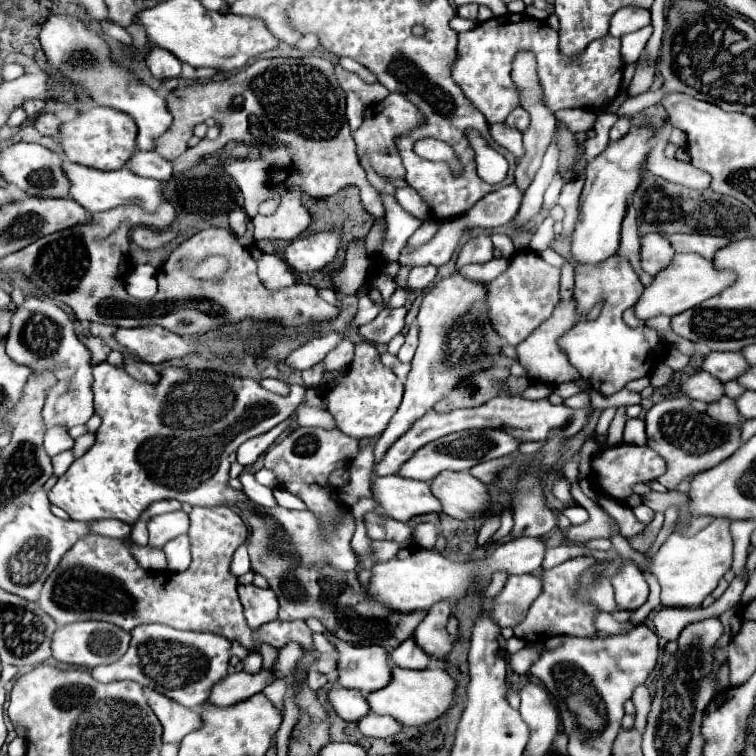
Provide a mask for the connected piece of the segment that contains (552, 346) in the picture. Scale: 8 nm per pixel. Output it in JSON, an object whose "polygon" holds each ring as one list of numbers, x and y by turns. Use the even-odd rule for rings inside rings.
{"polygon":[[570,297,570,299,560,299,560,303,554,307,554,313,548,321,544,321,524,343,520,343,516,347,518,351,518,359,520,359,520,365,528,371,528,377,532,381,540,381,540,383,550,383,550,385,560,385,560,383,566,383,566,381,574,381,574,379,580,379,580,373,576,367,572,367,572,363,568,361,568,355,564,353,564,349,558,347,558,339,568,333,576,323,580,321,588,321,588,319,596,319,598,313,600,313,600,307,602,303,594,305,586,315,580,315,576,311,576,299]]}

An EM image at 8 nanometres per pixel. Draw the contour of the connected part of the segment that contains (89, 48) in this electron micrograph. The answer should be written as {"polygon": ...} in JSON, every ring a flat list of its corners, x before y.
{"polygon":[[52,15,42,27,40,43,48,61,58,69,58,73,64,79,82,83,90,91,96,105,108,105,128,113,138,125,138,149,154,151,156,139,164,135,164,131,168,131,172,125,172,115,166,109,166,101,154,89,142,85,130,71,114,65,110,59,110,49,98,33,90,31,84,21,76,17]]}

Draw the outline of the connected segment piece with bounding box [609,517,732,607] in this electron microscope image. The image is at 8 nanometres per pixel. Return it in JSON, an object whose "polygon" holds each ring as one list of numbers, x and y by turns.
{"polygon":[[716,517,706,529,694,537,682,537,672,533,668,541,660,547,658,555,648,563,644,555,631,549,628,541,619,532,618,524,612,519,612,535,609,541,623,559,634,559,640,567,648,567,660,581,662,587,662,605,666,607,700,607,702,601,716,589,718,581,726,575,732,565,732,535,730,519]]}

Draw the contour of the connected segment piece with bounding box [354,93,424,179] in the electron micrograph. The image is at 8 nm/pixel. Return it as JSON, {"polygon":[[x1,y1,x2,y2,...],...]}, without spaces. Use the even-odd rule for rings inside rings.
{"polygon":[[390,93,384,101,370,105,364,115,364,123,358,127,354,133,356,141,356,153,358,157,368,157,370,167,382,175,382,177,392,177,392,179,404,179,406,171,396,147,396,139,402,135,408,135,412,129,420,127,424,123,424,115,418,111,414,103,410,103,402,93]]}

